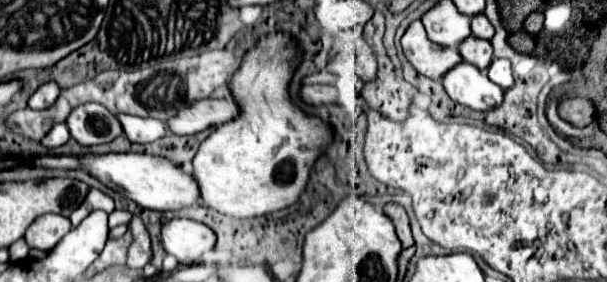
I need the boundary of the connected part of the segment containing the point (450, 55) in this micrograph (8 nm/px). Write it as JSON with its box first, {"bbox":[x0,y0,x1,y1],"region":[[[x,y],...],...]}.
{"bbox":[402,21,462,79],"region":[[[414,21],[408,27],[402,37],[402,49],[412,67],[428,79],[442,79],[450,69],[462,63],[458,49],[444,49],[428,39],[422,21]]]}

